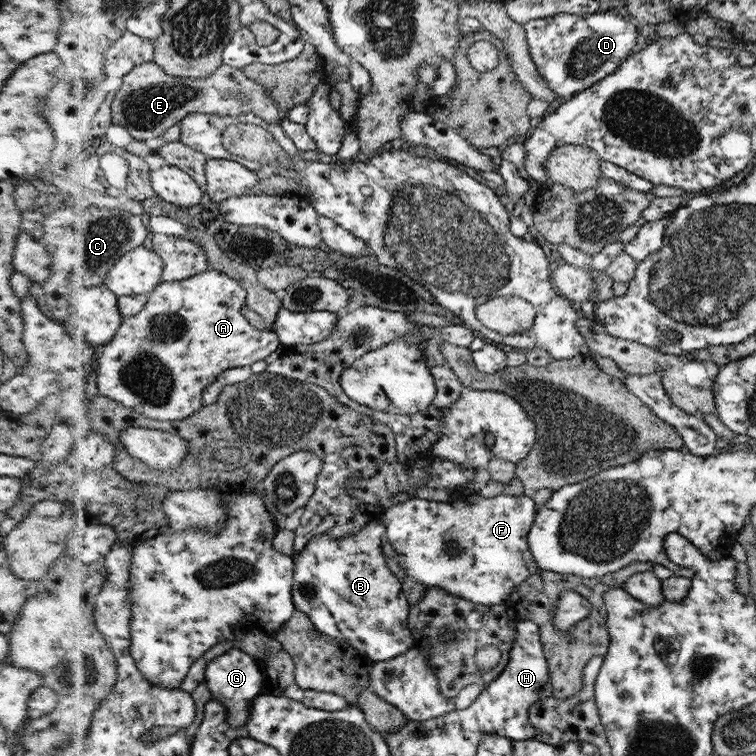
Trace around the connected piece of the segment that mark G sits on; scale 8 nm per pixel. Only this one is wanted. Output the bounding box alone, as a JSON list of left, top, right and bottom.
[207,649,266,729]

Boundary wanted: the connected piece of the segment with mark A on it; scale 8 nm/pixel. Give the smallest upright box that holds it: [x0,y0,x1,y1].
[96,268,284,420]

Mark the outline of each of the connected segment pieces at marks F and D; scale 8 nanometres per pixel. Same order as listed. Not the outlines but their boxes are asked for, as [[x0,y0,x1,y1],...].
[[381,493,540,606],[524,9,640,99]]

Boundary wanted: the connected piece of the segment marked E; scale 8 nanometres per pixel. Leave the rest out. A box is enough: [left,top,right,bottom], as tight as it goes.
[113,60,288,140]

